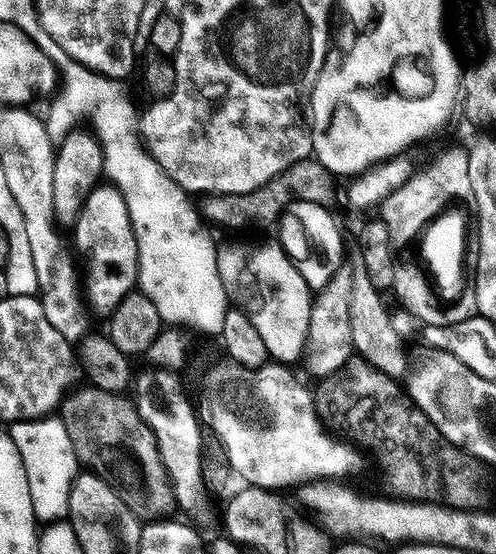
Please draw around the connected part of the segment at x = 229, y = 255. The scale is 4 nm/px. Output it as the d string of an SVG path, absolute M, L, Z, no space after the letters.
M278 242L272 244L223 244L216 250L218 262L218 278L222 278L224 293L235 307L248 315L254 322L254 330L266 342L266 350L273 361L285 366L295 365L299 356L305 355L308 347L308 331L310 330L310 310L314 299L313 289L309 288L306 278L296 268L296 264L285 254Z

